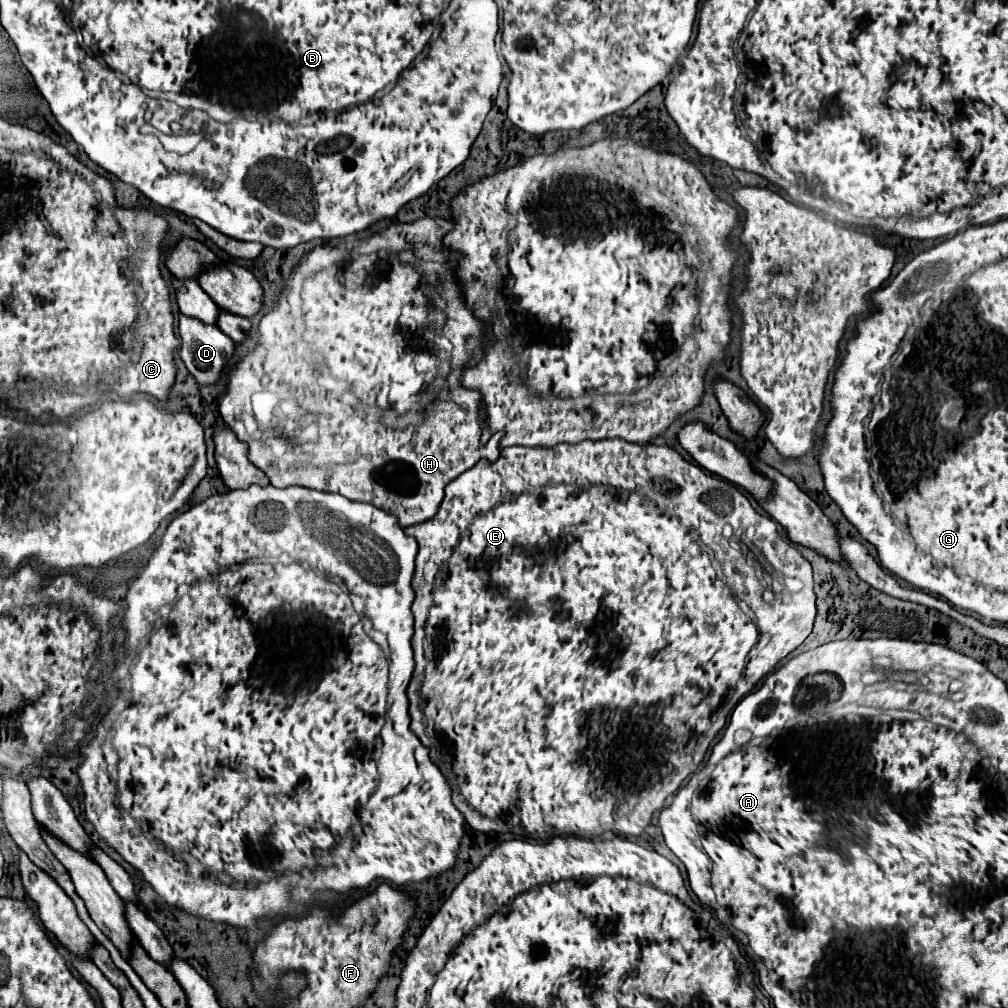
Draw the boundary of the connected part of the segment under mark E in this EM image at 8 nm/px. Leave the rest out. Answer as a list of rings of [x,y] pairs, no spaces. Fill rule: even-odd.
[[[585,440],[585,442],[581,442],[581,444],[559,444],[559,446],[553,446],[553,448],[527,448],[527,446],[511,446],[511,448],[505,448],[505,450],[503,450],[503,452],[501,452],[501,456],[499,456],[499,460],[497,460],[497,462],[493,462],[493,464],[491,464],[491,462],[485,462],[485,460],[481,460],[481,462],[477,462],[477,464],[475,464],[475,466],[473,466],[473,468],[471,468],[471,470],[467,470],[467,472],[463,472],[463,474],[461,474],[461,476],[459,476],[459,478],[457,478],[457,480],[453,480],[453,484],[449,484],[449,488],[445,488],[445,498],[443,498],[443,502],[441,502],[441,508],[439,508],[439,512],[437,512],[437,516],[433,516],[433,518],[431,518],[431,520],[427,520],[427,522],[421,522],[421,524],[415,524],[415,526],[409,526],[409,528],[405,528],[405,534],[409,534],[409,536],[413,536],[413,538],[415,538],[415,540],[417,540],[417,542],[419,542],[419,554],[417,554],[417,566],[415,566],[415,576],[413,576],[413,588],[415,588],[415,592],[417,592],[417,594],[419,594],[419,596],[417,596],[417,598],[415,598],[415,602],[413,602],[413,603],[412,603],[412,606],[411,606],[411,611],[412,611],[412,613],[413,613],[413,616],[414,616],[414,625],[413,625],[413,628],[414,628],[414,634],[413,634],[413,636],[412,636],[412,640],[411,640],[411,644],[412,644],[412,648],[413,648],[413,640],[425,640],[425,650],[427,650],[427,660],[429,660],[429,662],[427,662],[427,668],[425,668],[425,680],[423,680],[423,694],[425,694],[425,700],[427,700],[427,704],[425,704],[425,720],[427,720],[427,732],[433,732],[433,728],[439,728],[439,730],[437,730],[437,732],[439,732],[439,734],[441,734],[441,736],[435,736],[435,738],[433,738],[433,742],[435,742],[435,746],[439,746],[439,750],[447,750],[447,752],[449,752],[449,754],[451,754],[451,758],[453,758],[453,764],[451,764],[451,770],[453,770],[453,774],[455,774],[455,784],[453,784],[453,786],[455,786],[455,788],[457,788],[457,796],[461,796],[461,800],[465,800],[465,804],[469,804],[469,808],[473,808],[473,810],[477,810],[477,812],[481,812],[481,814],[483,814],[483,816],[487,816],[487,818],[489,818],[489,820],[493,820],[493,822],[495,822],[495,824],[497,824],[497,834],[503,834],[503,832],[515,832],[515,834],[519,834],[519,836],[535,836],[535,840],[547,840],[547,838],[555,838],[555,836],[581,836],[581,838],[597,838],[597,836],[601,836],[601,834],[603,834],[603,832],[605,832],[605,830],[613,830],[613,832],[615,832],[615,830],[617,830],[617,828],[615,828],[615,822],[617,822],[617,824],[619,824],[619,820],[623,820],[623,822],[625,822],[625,816],[631,816],[631,812],[633,812],[633,810],[637,810],[637,818],[651,818],[651,816],[653,816],[653,812],[657,812],[657,810],[661,810],[661,808],[663,808],[663,806],[665,806],[665,800],[667,800],[667,798],[665,798],[665,784],[661,784],[661,780],[665,780],[665,778],[667,778],[667,776],[669,776],[669,780],[677,780],[677,776],[685,776],[685,778],[687,778],[687,776],[689,776],[689,774],[693,774],[693,772],[697,772],[697,768],[699,768],[699,764],[701,764],[701,760],[703,760],[703,756],[705,756],[705,752],[707,752],[707,748],[709,748],[709,742],[711,742],[711,740],[713,740],[713,738],[715,738],[715,736],[717,736],[717,734],[719,734],[719,730],[721,730],[721,728],[723,728],[723,726],[725,726],[725,716],[727,716],[727,714],[729,714],[729,712],[731,712],[731,706],[733,706],[733,702],[731,702],[731,696],[733,696],[733,692],[735,692],[735,686],[737,686],[737,682],[739,682],[739,678],[741,678],[741,674],[743,674],[743,670],[745,670],[745,682],[743,682],[743,684],[745,684],[745,686],[747,686],[747,688],[755,688],[755,684],[757,684],[757,682],[759,682],[759,680],[761,680],[761,678],[763,678],[763,676],[767,676],[767,674],[769,674],[769,672],[771,672],[771,670],[773,670],[773,668],[775,668],[775,666],[777,666],[777,664],[779,664],[779,662],[781,662],[781,660],[783,660],[783,658],[785,658],[785,656],[789,656],[789,654],[791,654],[791,652],[793,652],[793,650],[795,650],[795,648],[797,648],[797,646],[799,646],[799,644],[803,644],[803,642],[805,642],[805,638],[807,638],[807,636],[809,636],[809,634],[811,634],[811,628],[813,628],[813,620],[815,620],[815,618],[816,618],[816,614],[817,614],[817,607],[816,607],[816,595],[815,595],[815,592],[814,592],[814,579],[813,579],[813,576],[811,576],[811,564],[809,564],[809,562],[807,562],[807,560],[805,560],[805,558],[803,558],[803,556],[801,556],[801,554],[799,554],[799,550],[797,550],[797,548],[795,548],[795,546],[791,546],[791,544],[789,544],[789,542],[785,542],[785,540],[783,540],[783,538],[781,538],[781,536],[779,536],[779,532],[777,532],[777,524],[775,524],[775,522],[773,522],[773,520],[771,520],[771,518],[767,518],[767,516],[761,516],[761,514],[757,514],[757,512],[755,512],[755,508],[753,508],[753,506],[751,506],[751,502],[749,502],[749,500],[747,500],[747,498],[745,498],[745,496],[743,496],[743,494],[741,494],[741,492],[739,492],[739,490],[737,490],[737,488],[735,488],[735,486],[733,486],[733,484],[729,484],[729,482],[727,482],[727,480],[723,480],[723,478],[719,478],[719,476],[715,476],[715,474],[709,474],[709,472],[707,472],[707,470],[703,470],[703,468],[701,468],[701,466],[697,466],[697,464],[691,464],[691,462],[687,462],[687,460],[685,460],[685,458],[681,458],[681,454],[679,454],[679,452],[675,452],[675,450],[673,450],[673,448],[669,448],[669,446],[655,446],[655,444],[649,444],[649,446],[641,446],[641,444],[631,444],[631,442],[621,442],[621,440]],[[445,560],[449,560],[449,570],[441,570],[441,572],[439,572],[439,574],[437,574],[437,570],[439,570],[439,568],[441,568],[441,564],[443,564],[443,562],[445,562]],[[757,576],[764,576],[764,577],[765,577],[765,578],[766,578],[766,581],[767,581],[767,583],[768,583],[768,584],[769,584],[769,585],[770,585],[770,587],[771,587],[771,589],[770,589],[770,590],[771,590],[771,591],[772,591],[772,592],[774,592],[774,594],[775,594],[775,598],[773,598],[773,600],[772,600],[772,602],[765,602],[765,601],[763,601],[763,599],[762,599],[762,593],[760,593],[760,592],[762,592],[762,590],[764,590],[764,588],[763,588],[763,587],[762,587],[762,586],[761,586],[761,585],[760,585],[760,581],[759,581],[759,579],[758,579],[758,577],[757,577]],[[523,784],[547,784],[547,786],[553,786],[553,790],[555,790],[555,792],[553,792],[553,794],[555,794],[555,800],[553,800],[553,808],[549,808],[549,812],[547,812],[547,810],[545,810],[545,812],[535,812],[535,822],[533,822],[533,820],[529,820],[529,822],[531,822],[531,826],[525,826],[525,824],[523,824],[523,820],[521,820],[521,806],[519,806],[519,802],[517,802],[517,792],[519,792],[519,786],[523,786]],[[639,802],[645,802],[645,808],[637,808],[637,804],[639,804]],[[565,814],[573,814],[573,820],[563,820],[563,816],[565,816]]]

